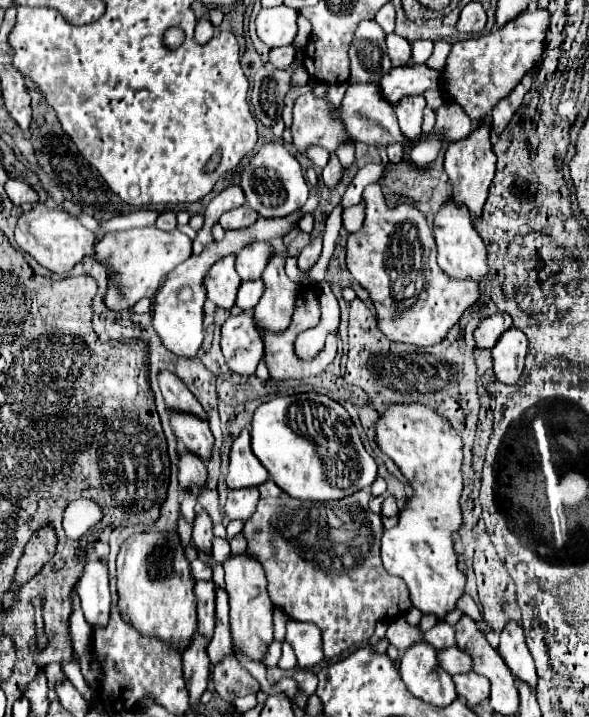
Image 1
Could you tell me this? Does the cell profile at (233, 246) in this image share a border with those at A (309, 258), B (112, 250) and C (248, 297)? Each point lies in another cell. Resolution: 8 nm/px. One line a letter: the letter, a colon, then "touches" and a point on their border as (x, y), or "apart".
A: apart
B: touches (167, 274)
C: apart

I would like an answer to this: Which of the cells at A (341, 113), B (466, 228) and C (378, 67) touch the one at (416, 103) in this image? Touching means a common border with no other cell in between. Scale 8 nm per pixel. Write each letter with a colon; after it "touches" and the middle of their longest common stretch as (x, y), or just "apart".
A: touches (399, 128)
B: apart
C: apart

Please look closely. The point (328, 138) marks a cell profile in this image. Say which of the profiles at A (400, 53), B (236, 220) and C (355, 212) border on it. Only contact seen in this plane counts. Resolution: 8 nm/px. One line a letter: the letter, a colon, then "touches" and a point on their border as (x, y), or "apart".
A: apart
B: apart
C: apart

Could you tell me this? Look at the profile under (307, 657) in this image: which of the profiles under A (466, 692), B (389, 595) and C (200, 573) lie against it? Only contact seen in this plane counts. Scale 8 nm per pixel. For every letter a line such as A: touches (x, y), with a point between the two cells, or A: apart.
A: apart
B: touches (316, 626)
C: apart

